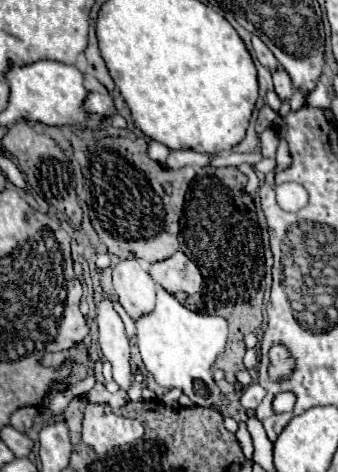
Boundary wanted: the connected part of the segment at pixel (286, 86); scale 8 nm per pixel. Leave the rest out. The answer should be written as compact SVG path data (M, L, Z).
M282 68L276 70L276 74L272 74L272 78L274 78L274 90L276 90L278 98L280 98L282 102L290 100L294 88L292 88L292 84L290 84L290 78L288 78L286 70L282 70Z

